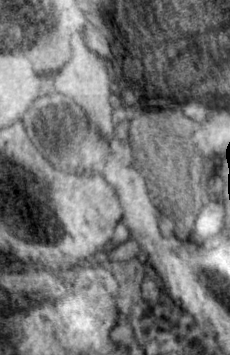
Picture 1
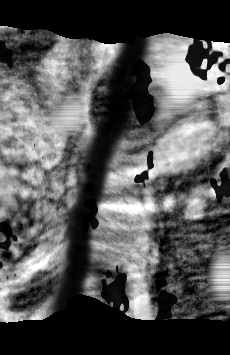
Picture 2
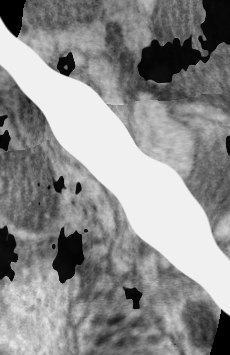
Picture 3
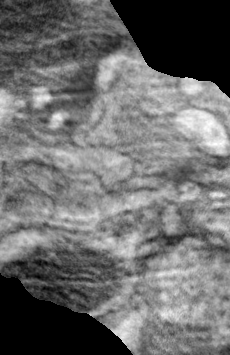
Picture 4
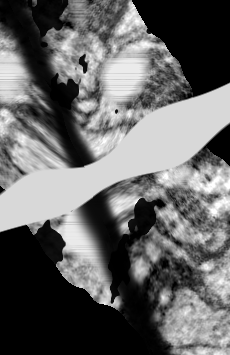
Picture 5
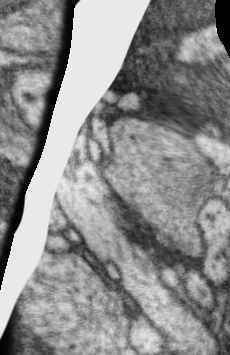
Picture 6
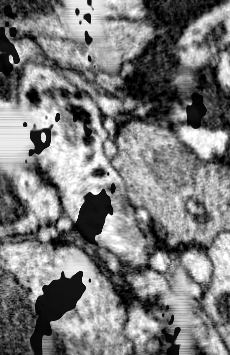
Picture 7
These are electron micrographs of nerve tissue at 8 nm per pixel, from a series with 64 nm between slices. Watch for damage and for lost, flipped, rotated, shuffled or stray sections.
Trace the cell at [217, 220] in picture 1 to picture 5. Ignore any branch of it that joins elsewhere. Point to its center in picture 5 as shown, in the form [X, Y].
[31, 157]

